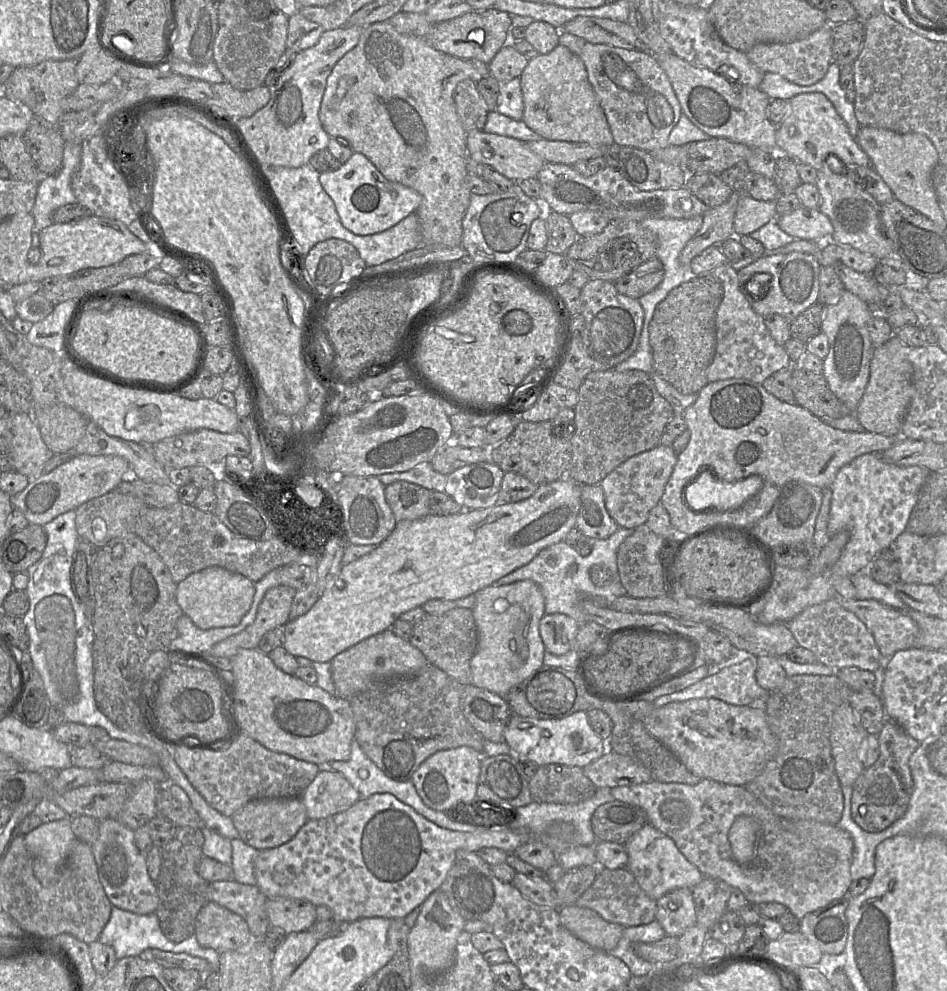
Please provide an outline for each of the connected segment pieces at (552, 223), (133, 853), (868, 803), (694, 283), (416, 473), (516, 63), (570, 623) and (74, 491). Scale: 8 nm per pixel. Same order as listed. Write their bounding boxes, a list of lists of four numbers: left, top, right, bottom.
[[544,211,577,254],[91,818,159,915],[851,720,925,833],[649,273,723,394],[376,462,447,492],[488,44,528,83],[539,614,580,655],[12,455,130,526]]

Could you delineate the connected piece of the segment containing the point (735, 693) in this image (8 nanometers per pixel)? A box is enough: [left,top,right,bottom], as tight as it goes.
[651,654,768,707]

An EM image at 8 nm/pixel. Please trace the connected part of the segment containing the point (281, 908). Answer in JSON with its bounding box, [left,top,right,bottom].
[265,898,317,935]

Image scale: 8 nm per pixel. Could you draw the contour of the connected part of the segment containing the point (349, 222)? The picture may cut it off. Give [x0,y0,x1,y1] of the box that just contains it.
[319,152,422,236]

